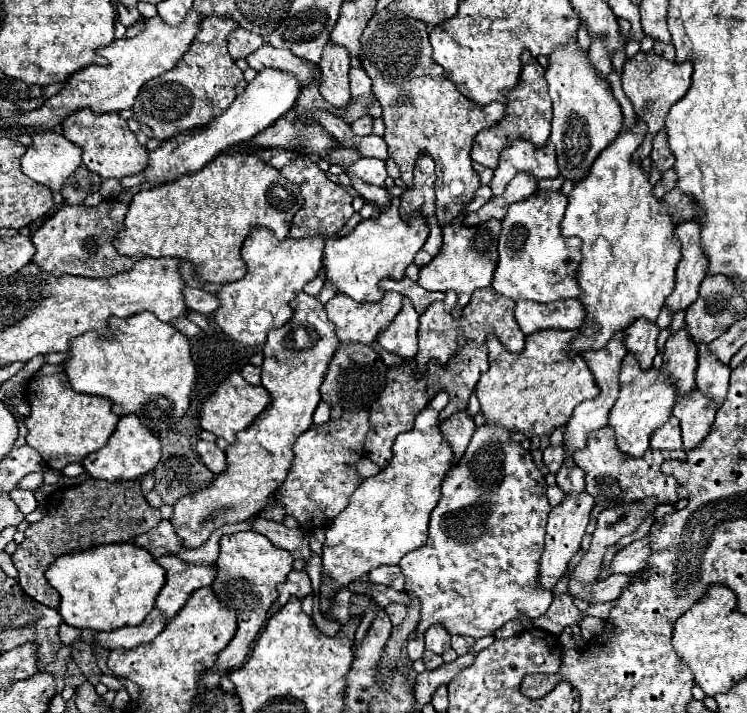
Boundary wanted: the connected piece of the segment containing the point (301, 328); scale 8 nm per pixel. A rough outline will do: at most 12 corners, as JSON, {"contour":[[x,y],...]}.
{"contour":[[300,291],[264,345],[270,405],[184,495],[186,549],[254,517],[290,473],[340,341]]}

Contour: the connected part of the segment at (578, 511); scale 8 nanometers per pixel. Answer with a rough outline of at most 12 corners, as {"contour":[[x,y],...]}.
{"contour":[[586,491],[552,507],[540,585],[564,575],[596,505]]}

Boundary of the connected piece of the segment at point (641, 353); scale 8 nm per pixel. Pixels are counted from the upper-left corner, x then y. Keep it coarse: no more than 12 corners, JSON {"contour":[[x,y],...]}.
{"contour":[[636,319],[624,333],[628,351],[642,369],[656,355],[658,325]]}

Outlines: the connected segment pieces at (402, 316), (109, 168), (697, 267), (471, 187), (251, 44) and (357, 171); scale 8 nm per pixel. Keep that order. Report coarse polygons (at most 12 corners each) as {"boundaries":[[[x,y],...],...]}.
{"boundaries":[[[410,299],[378,335],[404,359],[418,351],[418,313]],[[118,113],[70,115],[62,135],[100,177],[146,169],[148,151]],[[680,223],[682,261],[666,299],[672,313],[696,301],[708,267],[700,223]],[[376,11],[358,59],[406,187],[436,163],[436,217],[464,213],[480,179],[478,105],[432,59],[424,21]],[[246,29],[228,35],[232,59],[244,59],[262,47],[264,39]],[[358,159],[348,171],[374,185],[388,177],[384,161]]]}

